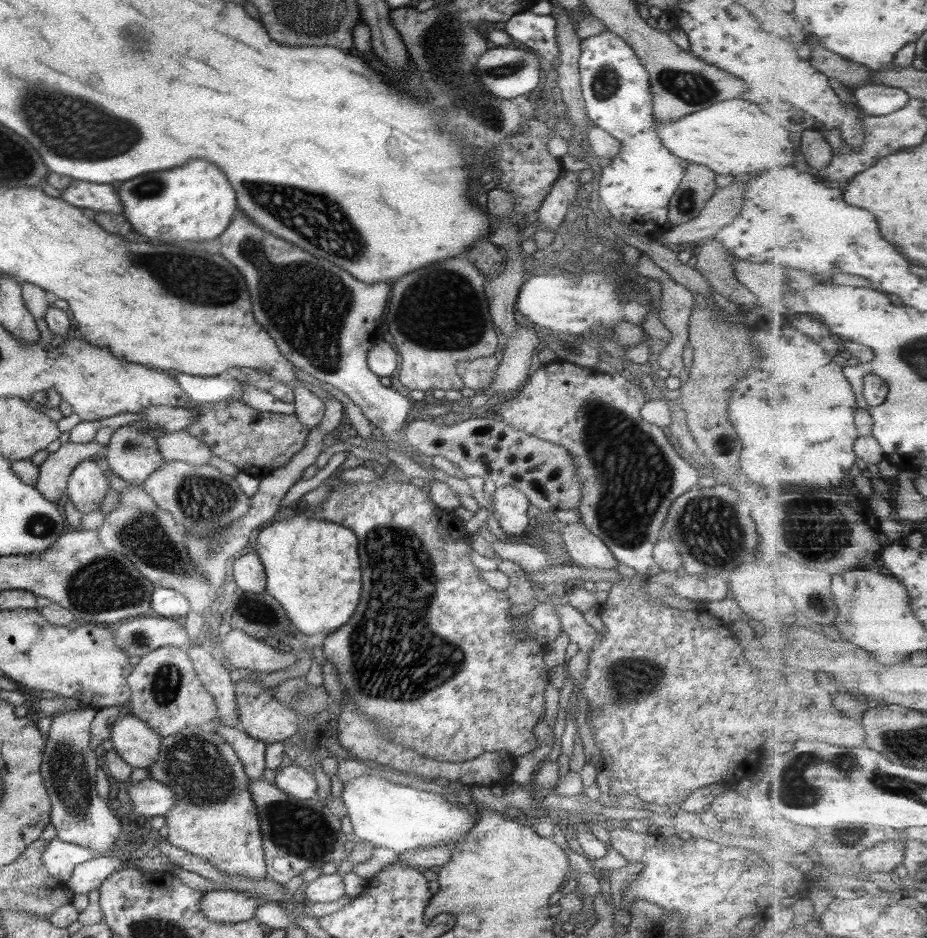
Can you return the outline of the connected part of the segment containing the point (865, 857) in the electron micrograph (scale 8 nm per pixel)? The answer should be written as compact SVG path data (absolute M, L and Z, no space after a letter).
M881 842L861 853L859 862L872 872L893 872L899 864L904 865L905 848L903 842Z

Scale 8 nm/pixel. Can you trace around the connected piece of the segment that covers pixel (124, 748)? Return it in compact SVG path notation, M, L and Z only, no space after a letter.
M120 713L119 718L111 727L109 740L113 743L113 750L131 768L145 768L151 766L157 758L161 746L161 739L148 724L131 714Z

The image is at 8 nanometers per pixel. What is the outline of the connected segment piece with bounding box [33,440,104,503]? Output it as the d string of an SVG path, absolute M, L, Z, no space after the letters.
M93 440L86 443L64 442L38 466L39 476L33 488L48 502L58 501L66 492L67 479L79 462L93 458L103 450Z

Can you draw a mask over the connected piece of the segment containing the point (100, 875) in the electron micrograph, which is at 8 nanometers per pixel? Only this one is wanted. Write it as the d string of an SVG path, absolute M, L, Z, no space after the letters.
M113 854L93 857L86 862L77 864L70 878L65 882L72 894L89 894L90 890L98 889L103 880L121 868L121 860Z

